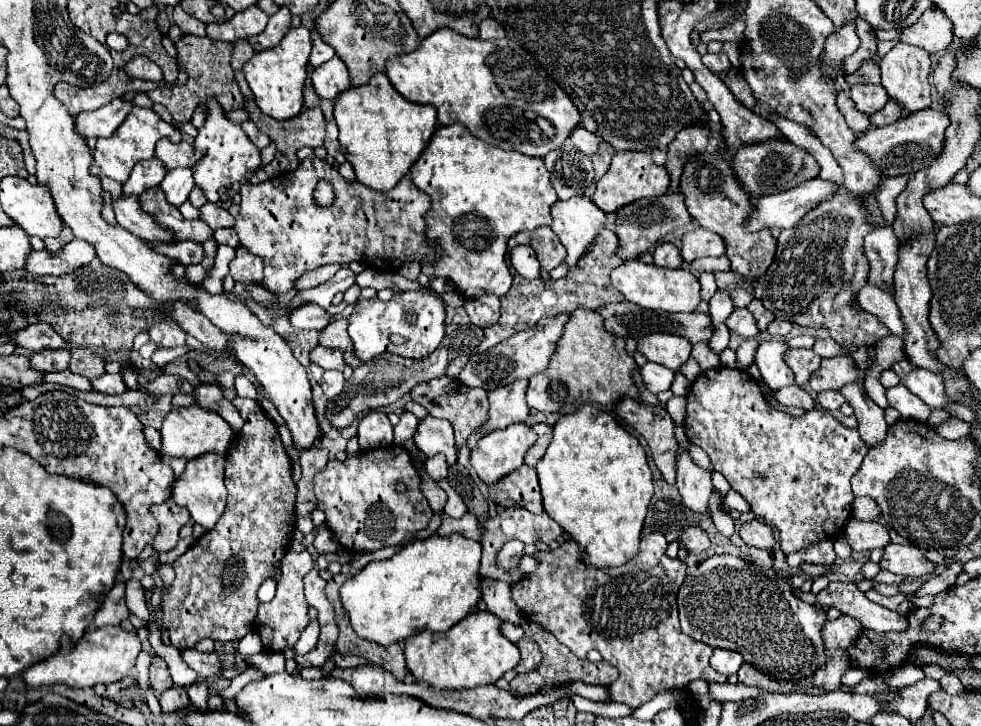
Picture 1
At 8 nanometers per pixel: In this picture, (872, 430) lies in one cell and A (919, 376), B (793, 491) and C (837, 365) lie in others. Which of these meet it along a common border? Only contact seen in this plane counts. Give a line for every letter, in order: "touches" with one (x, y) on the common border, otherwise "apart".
A: apart
B: touches (861, 439)
C: touches (850, 383)

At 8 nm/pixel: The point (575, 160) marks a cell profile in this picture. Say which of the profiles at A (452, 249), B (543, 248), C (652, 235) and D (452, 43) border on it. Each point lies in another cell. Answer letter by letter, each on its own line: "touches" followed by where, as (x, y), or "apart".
A: touches (550, 178)
B: apart
C: apart
D: touches (556, 148)

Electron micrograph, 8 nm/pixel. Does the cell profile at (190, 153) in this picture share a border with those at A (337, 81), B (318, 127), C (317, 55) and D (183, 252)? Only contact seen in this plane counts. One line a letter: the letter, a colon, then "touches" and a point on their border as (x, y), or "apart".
A: apart
B: apart
C: apart
D: apart

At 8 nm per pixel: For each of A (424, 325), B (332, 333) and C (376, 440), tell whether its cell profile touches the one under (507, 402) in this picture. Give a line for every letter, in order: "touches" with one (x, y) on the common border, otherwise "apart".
A: apart
B: apart
C: apart

